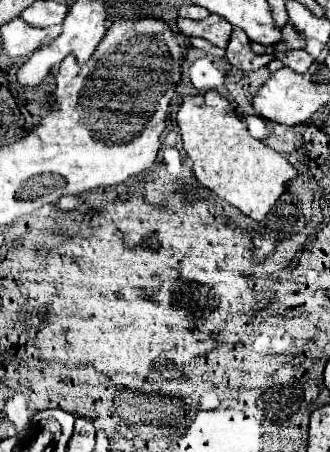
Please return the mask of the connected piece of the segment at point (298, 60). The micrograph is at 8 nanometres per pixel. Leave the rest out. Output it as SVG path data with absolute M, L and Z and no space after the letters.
M285 50L285 52L277 52L275 56L283 60L283 64L293 68L295 72L307 72L313 62L311 54L307 54L305 50Z

